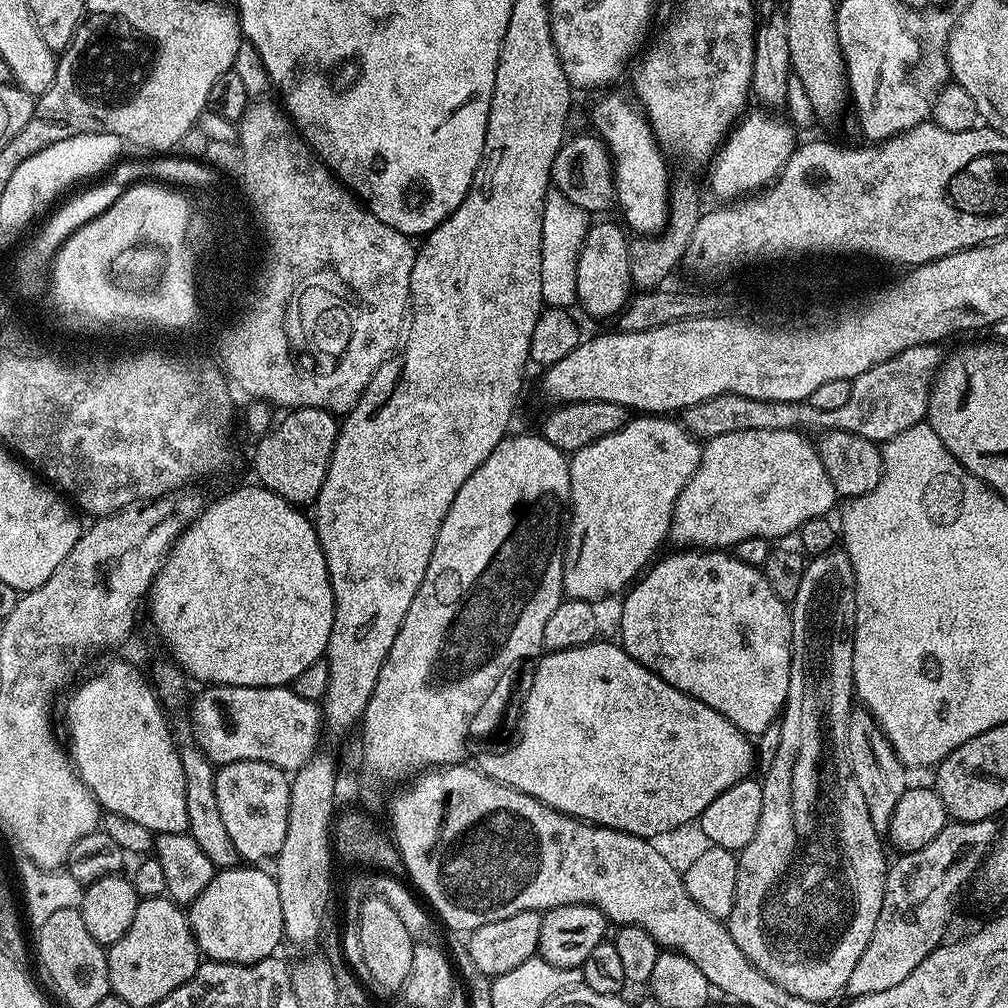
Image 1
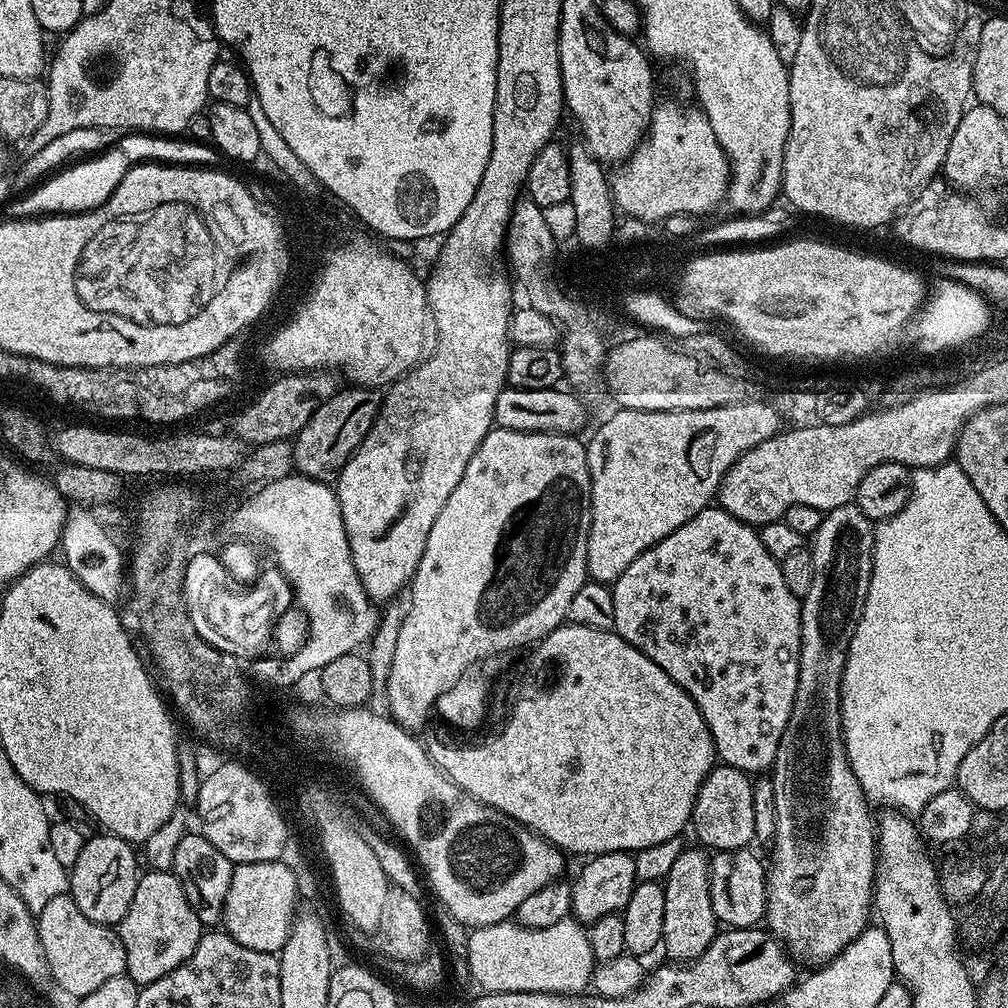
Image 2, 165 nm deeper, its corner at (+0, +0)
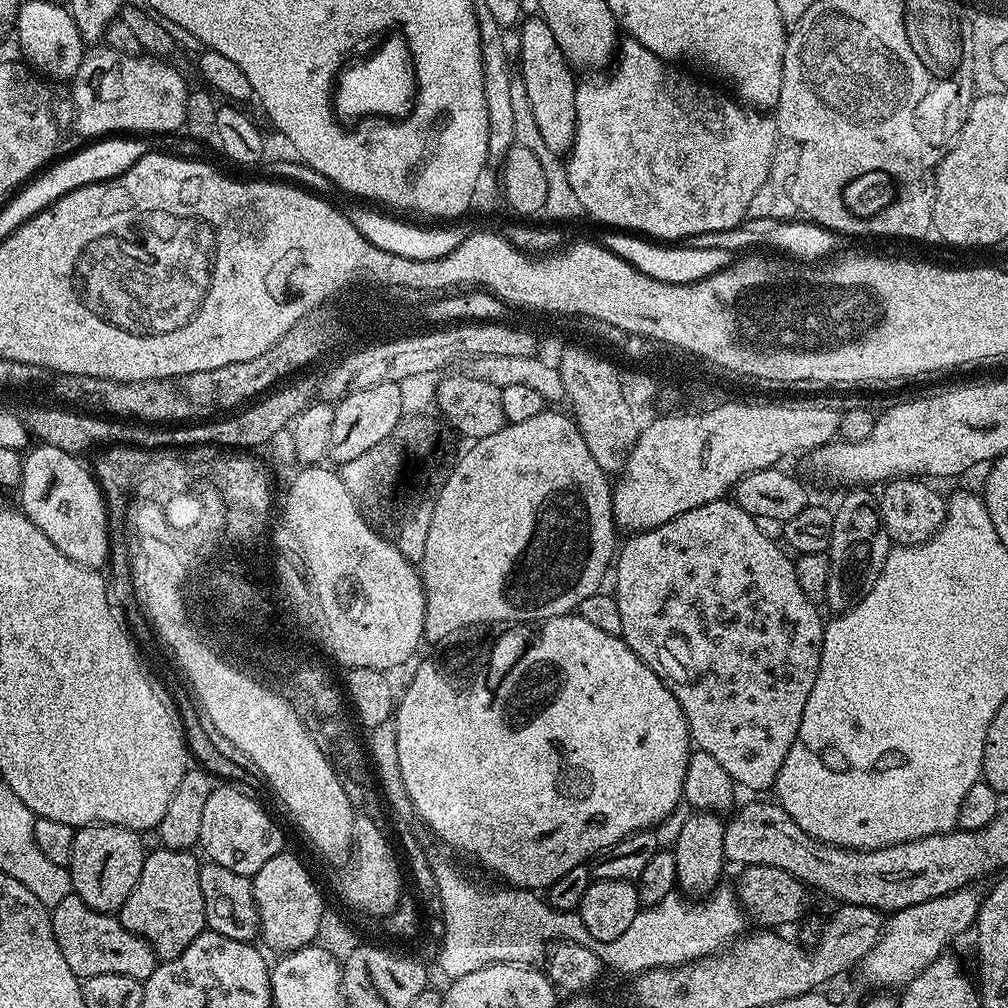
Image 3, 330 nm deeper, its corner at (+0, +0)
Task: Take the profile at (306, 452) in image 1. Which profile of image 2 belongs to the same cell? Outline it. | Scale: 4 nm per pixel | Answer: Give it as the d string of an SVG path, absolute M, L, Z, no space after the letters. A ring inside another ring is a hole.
M359 386L344 387L337 390L334 398L318 406L310 422L306 422L306 426L302 426L302 430L294 437L292 453L296 463L295 471L301 476L323 481L335 477L344 469L346 462L356 453L360 443L372 429L376 415L380 412L381 393Z

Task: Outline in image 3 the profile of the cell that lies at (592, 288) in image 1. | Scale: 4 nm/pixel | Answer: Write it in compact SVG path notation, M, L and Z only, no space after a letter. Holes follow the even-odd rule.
M532 14L532 17L526 20L519 25L521 28L518 80L526 90L530 114L534 114L534 122L538 125L538 134L542 134L542 142L546 142L546 146L552 152L564 154L571 149L572 139L576 133L577 81L572 80L573 69L558 46L558 41L554 39L550 26L546 26L539 14Z

